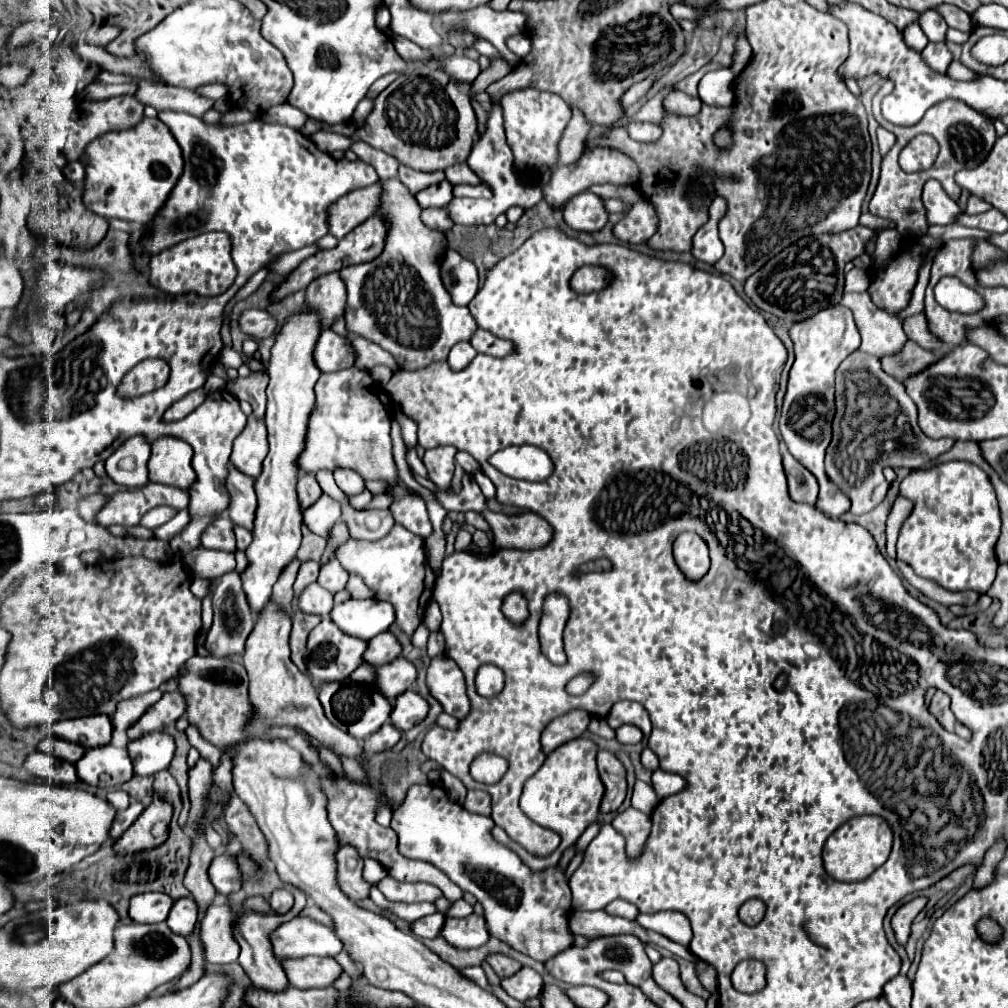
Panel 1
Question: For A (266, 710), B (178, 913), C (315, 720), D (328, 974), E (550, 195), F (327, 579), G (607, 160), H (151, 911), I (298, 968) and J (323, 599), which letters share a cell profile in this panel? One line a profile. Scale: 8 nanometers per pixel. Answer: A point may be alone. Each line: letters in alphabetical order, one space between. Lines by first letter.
A C
B
D I
E G
F
H
J

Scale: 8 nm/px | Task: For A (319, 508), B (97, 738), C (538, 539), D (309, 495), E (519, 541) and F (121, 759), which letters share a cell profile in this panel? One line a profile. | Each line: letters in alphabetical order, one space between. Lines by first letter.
A
B
C E
D
F

